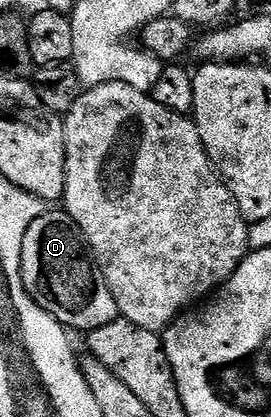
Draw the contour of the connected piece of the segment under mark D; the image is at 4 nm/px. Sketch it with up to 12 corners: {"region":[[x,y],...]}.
{"region":[[64,209],[23,237],[25,291],[61,326],[119,317],[115,297]]}

